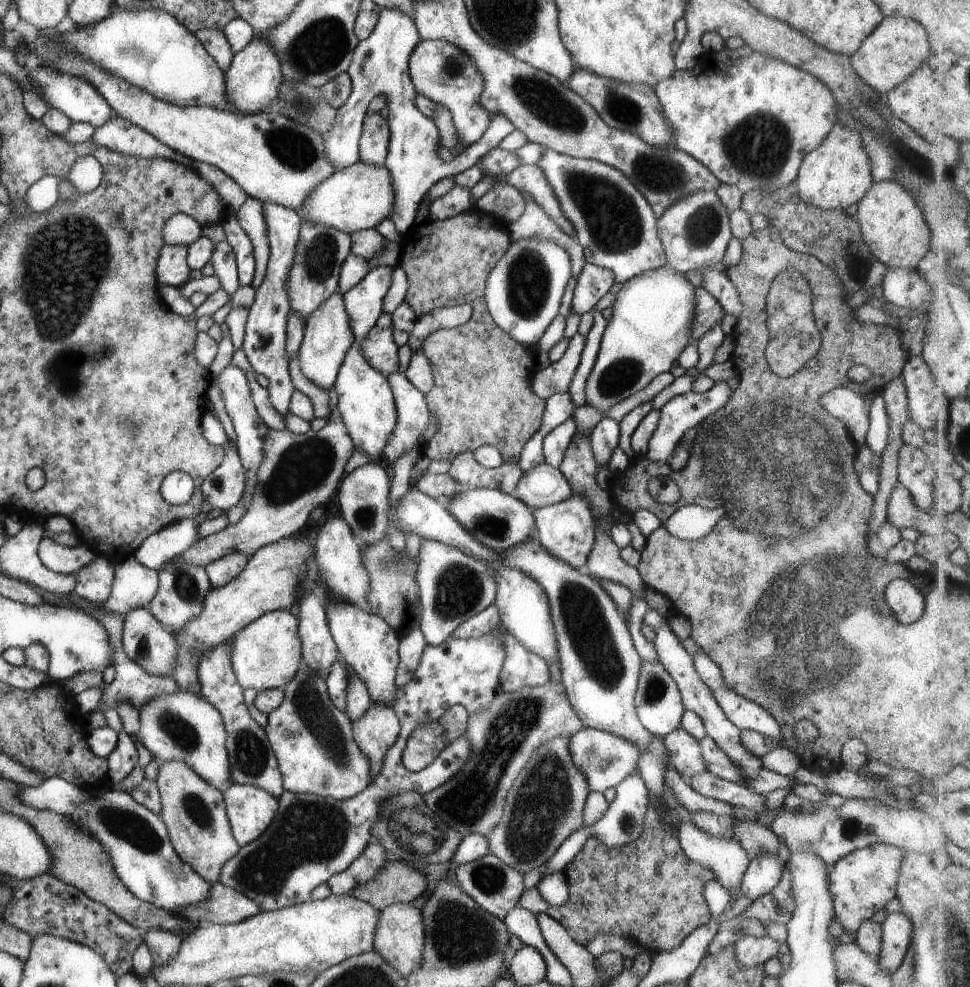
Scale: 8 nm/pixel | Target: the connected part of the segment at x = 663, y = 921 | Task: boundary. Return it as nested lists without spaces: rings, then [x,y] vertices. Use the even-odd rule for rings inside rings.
[[[648,800],[647,812],[643,816],[643,835],[637,836],[633,842],[625,846],[605,846],[597,838],[587,838],[579,852],[563,866],[566,876],[567,900],[561,906],[552,906],[537,890],[537,887],[524,889],[517,905],[534,915],[547,914],[565,928],[569,936],[581,946],[587,946],[595,934],[614,934],[637,943],[651,957],[659,952],[669,952],[677,948],[689,933],[699,926],[705,925],[710,918],[708,904],[703,898],[703,884],[715,881],[711,870],[701,868],[689,860],[679,846],[675,830],[669,830],[667,824],[659,824],[659,808]]]

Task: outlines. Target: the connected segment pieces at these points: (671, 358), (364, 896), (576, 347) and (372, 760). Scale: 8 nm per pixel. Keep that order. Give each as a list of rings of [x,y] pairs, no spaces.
[[[665,264],[663,268],[647,270],[623,281],[611,308],[611,318],[603,330],[595,364],[585,381],[585,403],[603,415],[613,404],[647,386],[657,374],[669,371],[681,350],[691,344],[689,330],[695,310],[695,287],[687,282],[686,274],[675,272]]]
[[[390,858],[365,884],[353,888],[351,895],[378,911],[393,903],[409,903],[425,892],[427,881],[419,869]]]
[[[575,333],[568,340],[567,348],[559,360],[550,362],[543,369],[537,368],[531,374],[531,390],[542,398],[547,400],[555,392],[567,392],[569,382],[575,374],[575,369],[579,364],[580,354],[584,347],[584,336]]]
[[[369,703],[363,716],[352,722],[352,734],[359,750],[369,762],[369,780],[373,780],[383,764],[383,754],[395,742],[398,735],[398,720],[389,706]]]

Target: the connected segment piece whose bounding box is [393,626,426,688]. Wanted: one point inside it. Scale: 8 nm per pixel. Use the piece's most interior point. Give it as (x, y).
(409, 650)

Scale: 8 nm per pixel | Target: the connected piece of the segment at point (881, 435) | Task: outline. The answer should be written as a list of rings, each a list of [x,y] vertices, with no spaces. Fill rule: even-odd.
[[[881,391],[872,399],[867,416],[869,417],[869,424],[864,444],[875,456],[881,457],[881,452],[887,446],[887,434],[889,434],[889,418],[885,412],[885,403]]]

